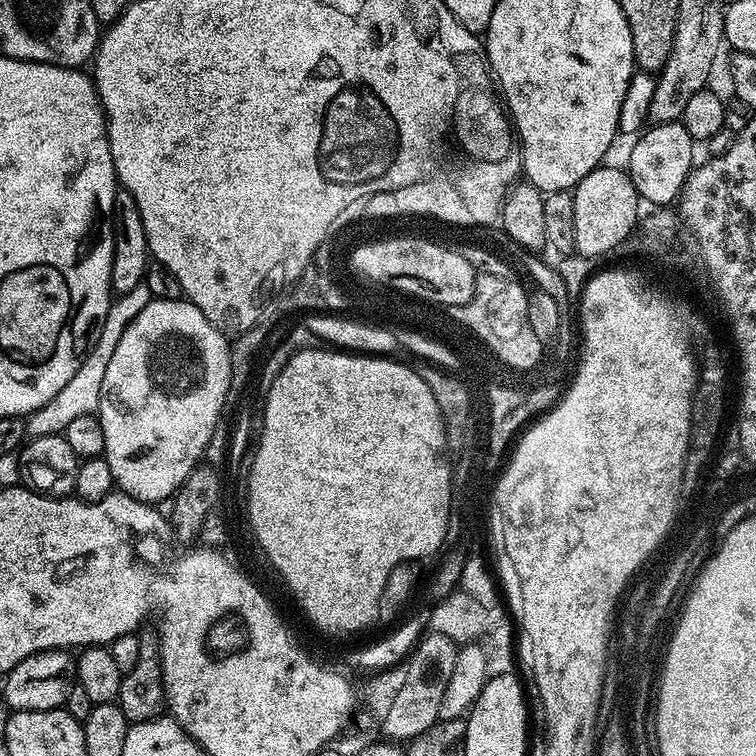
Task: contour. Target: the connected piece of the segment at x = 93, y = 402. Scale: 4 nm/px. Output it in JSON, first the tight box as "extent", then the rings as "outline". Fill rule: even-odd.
{"extent":[26,283,154,437],"outline":[[[146,283],[134,286],[134,290],[117,295],[113,299],[111,308],[107,311],[106,321],[102,324],[102,330],[93,339],[92,347],[81,360],[77,373],[70,378],[69,382],[66,382],[66,386],[50,402],[27,417],[26,430],[31,437],[59,435],[79,415],[94,414],[99,409],[102,381],[106,376],[107,365],[114,356],[115,347],[125,333],[126,326],[146,308],[152,299],[154,297]]]}

